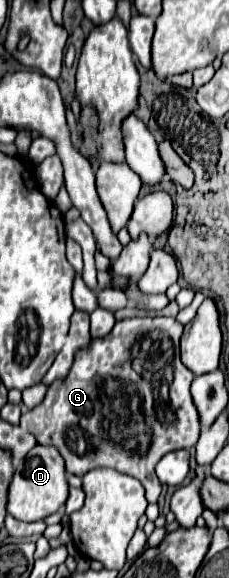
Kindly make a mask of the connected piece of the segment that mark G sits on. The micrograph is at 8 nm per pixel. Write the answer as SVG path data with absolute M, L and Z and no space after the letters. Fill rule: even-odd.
M133 317L133 319L123 319L123 321L117 321L115 327L111 329L111 333L107 337L97 337L97 339L91 339L91 343L83 349L79 349L79 353L75 353L75 361L71 365L71 373L67 373L67 377L59 379L59 381L53 381L47 389L47 395L45 399L29 409L27 413L21 415L21 429L33 433L37 437L37 443L41 445L55 445L59 449L59 453L63 455L65 459L65 465L67 465L67 473L75 473L75 475L85 475L87 471L91 469L97 469L97 467L111 467L111 469L117 469L121 473L127 473L135 479L139 479L147 491L147 501L149 503L155 503L159 493L161 493L161 483L157 481L155 477L155 465L157 461L169 453L169 451L175 451L175 449L189 449L197 443L199 439L199 415L197 415L197 409L191 401L191 393L189 393L189 387L191 387L191 381L193 381L193 375L189 373L189 369L181 363L179 359L179 337L183 333L183 325L177 323L177 319L171 319L171 317ZM135 353L137 353L137 359L139 359L139 373L133 369L133 359L135 359Z

